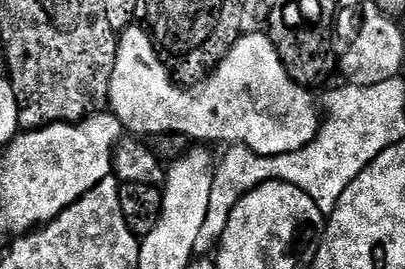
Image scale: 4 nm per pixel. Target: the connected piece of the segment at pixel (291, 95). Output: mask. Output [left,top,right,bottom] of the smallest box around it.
[109,24,320,158]

